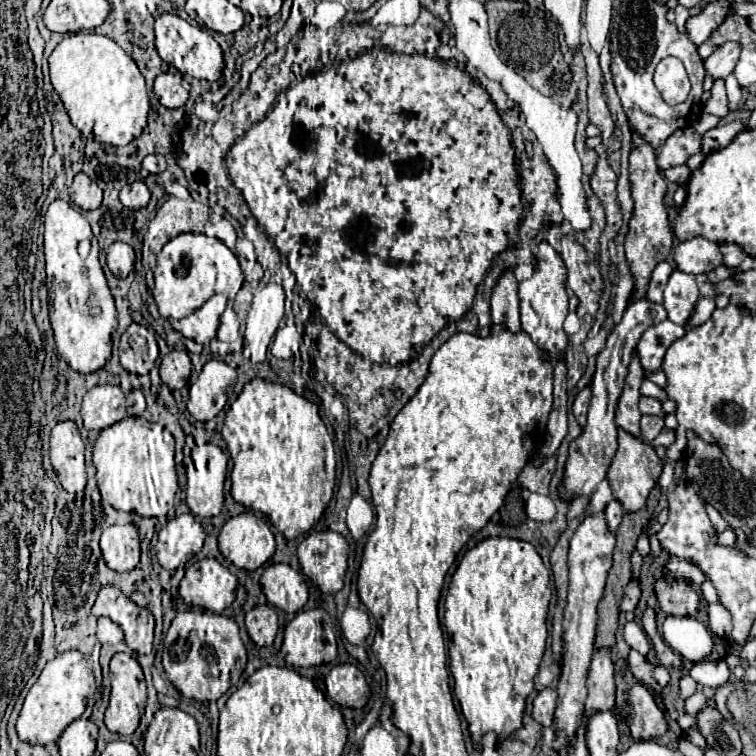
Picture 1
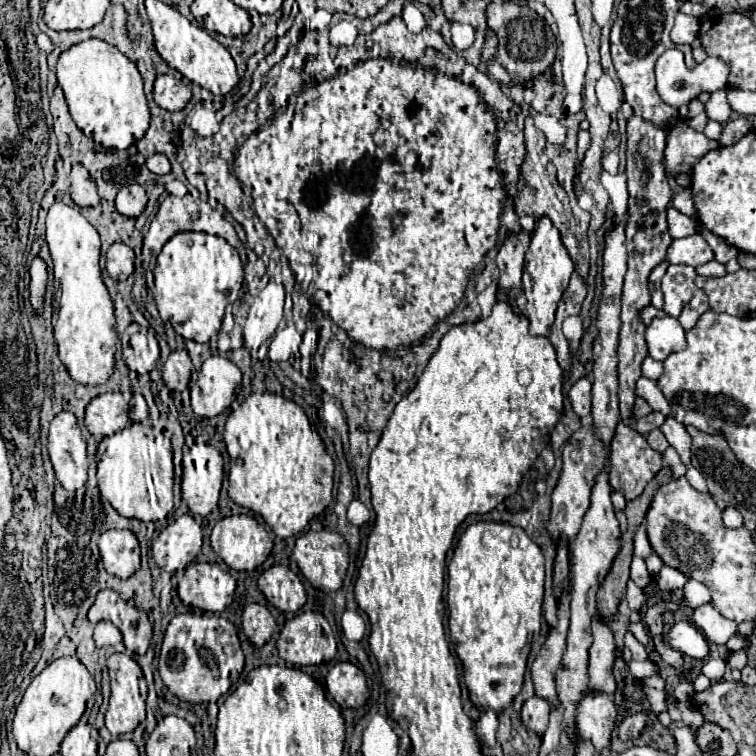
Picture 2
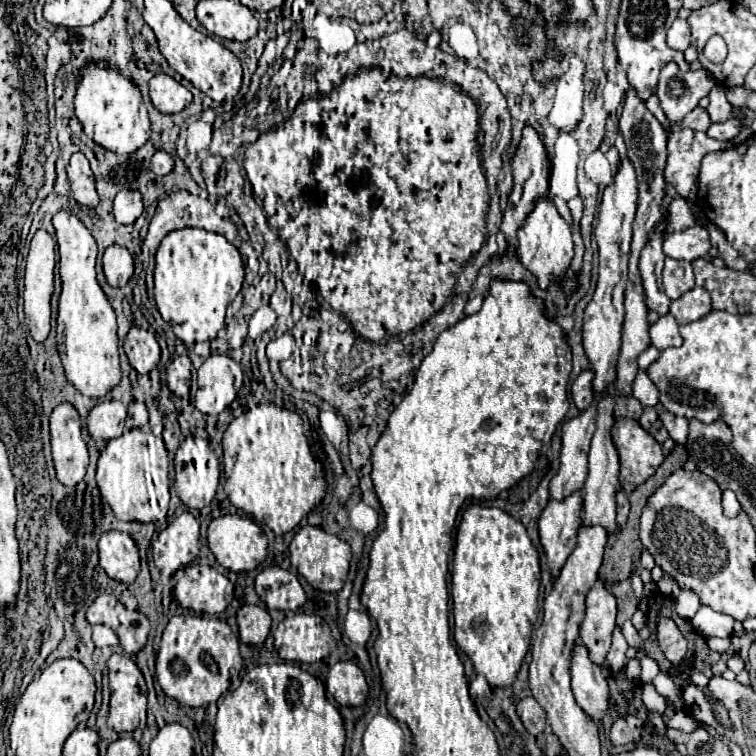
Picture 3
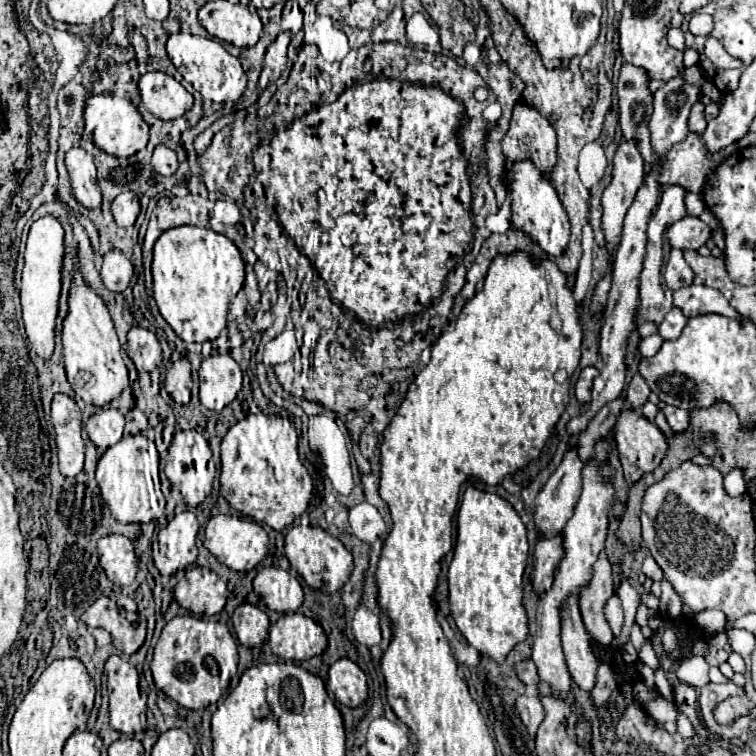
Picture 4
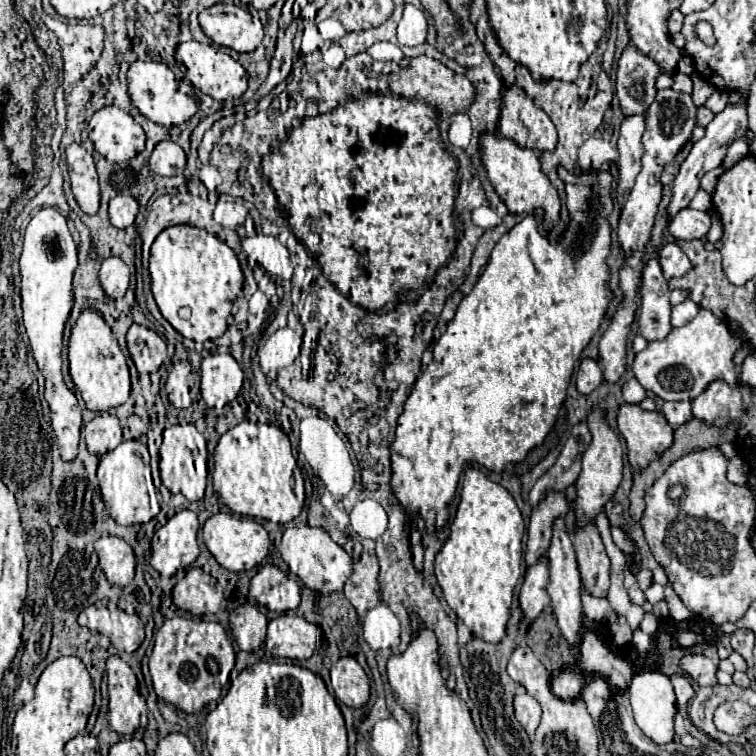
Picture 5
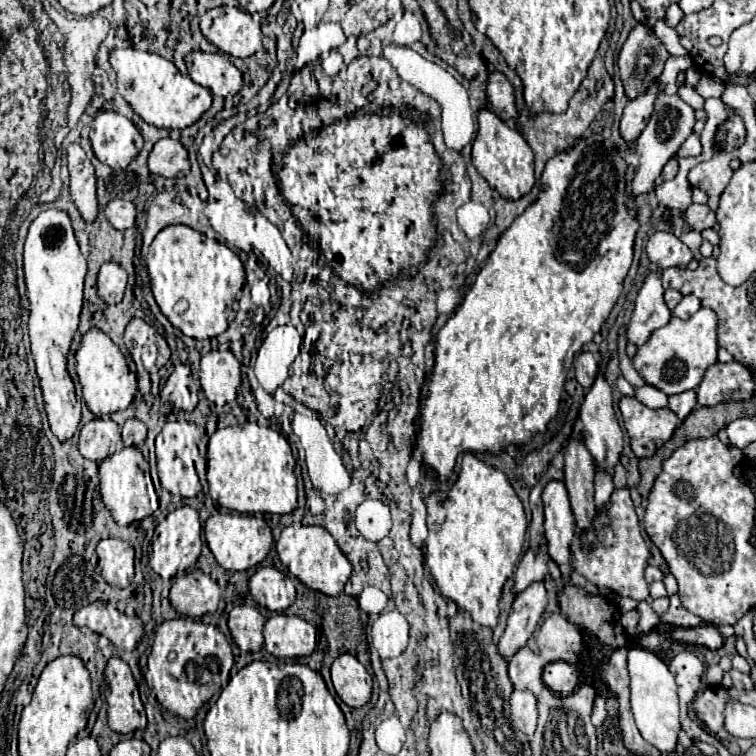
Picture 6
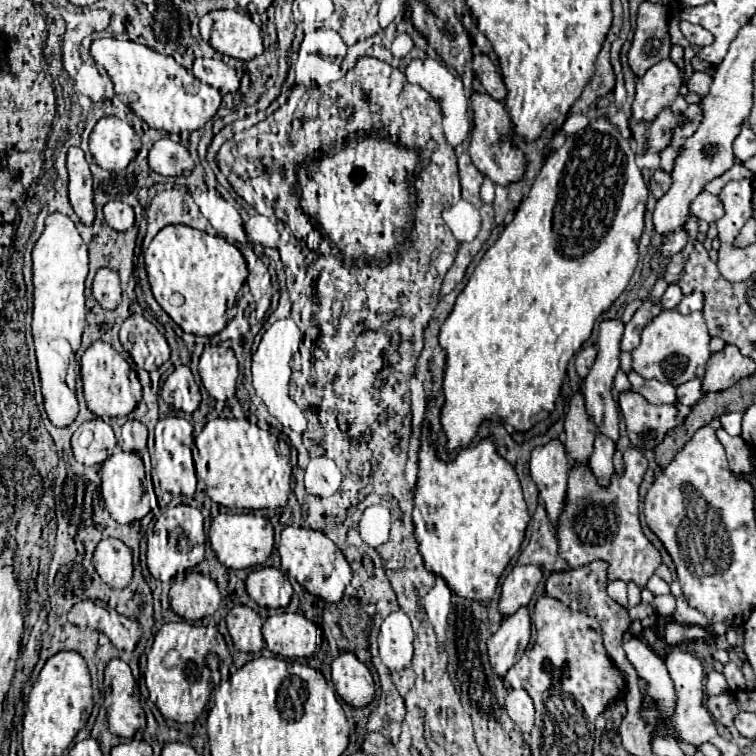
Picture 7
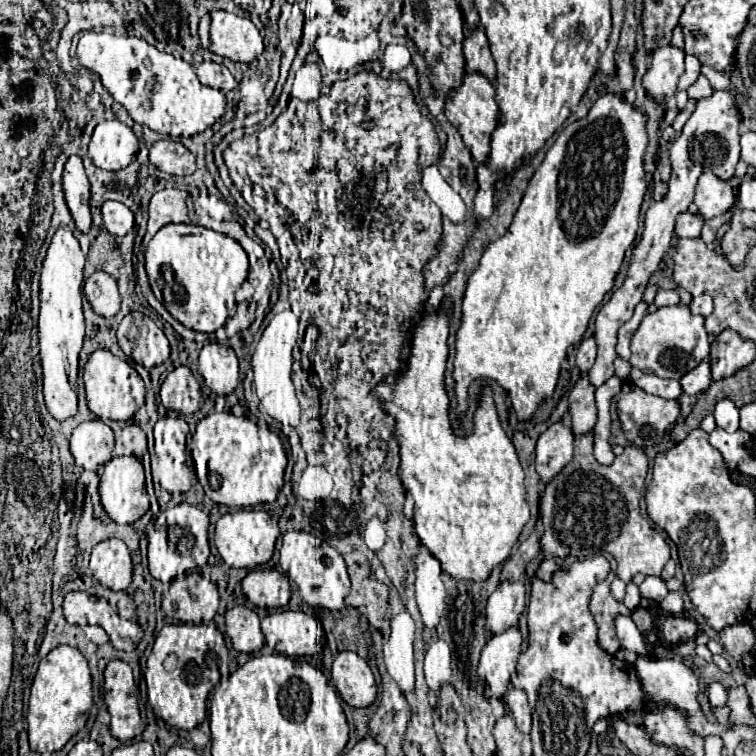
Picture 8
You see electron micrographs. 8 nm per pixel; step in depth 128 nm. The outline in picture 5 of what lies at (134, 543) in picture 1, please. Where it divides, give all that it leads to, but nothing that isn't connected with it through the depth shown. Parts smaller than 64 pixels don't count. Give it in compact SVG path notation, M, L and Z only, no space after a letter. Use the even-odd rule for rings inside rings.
M102 536L94 544L94 550L100 558L100 568L104 570L110 584L122 588L132 582L136 558L132 548L122 538Z

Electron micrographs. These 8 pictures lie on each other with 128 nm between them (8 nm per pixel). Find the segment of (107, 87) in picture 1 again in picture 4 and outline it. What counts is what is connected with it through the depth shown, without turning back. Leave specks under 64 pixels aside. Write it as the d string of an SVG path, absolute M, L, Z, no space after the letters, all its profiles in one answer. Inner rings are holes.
M112 92L92 94L84 102L83 117L85 126L94 126L92 130L94 144L112 156L128 158L146 148L148 144L148 124L142 120L138 108L128 98L118 98Z

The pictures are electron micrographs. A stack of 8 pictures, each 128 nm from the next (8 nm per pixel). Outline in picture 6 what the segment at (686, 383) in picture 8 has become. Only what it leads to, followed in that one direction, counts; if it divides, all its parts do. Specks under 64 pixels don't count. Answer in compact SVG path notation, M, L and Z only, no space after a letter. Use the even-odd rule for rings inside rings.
M682 392L680 396L670 396L668 398L668 408L680 418L684 420L694 408L696 408L696 392Z

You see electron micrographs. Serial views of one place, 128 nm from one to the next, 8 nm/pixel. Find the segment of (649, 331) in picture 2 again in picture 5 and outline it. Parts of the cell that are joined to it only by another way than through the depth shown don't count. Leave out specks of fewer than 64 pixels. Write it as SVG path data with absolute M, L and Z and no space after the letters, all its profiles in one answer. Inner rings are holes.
M690 298L678 306L672 306L672 328L688 324L698 314L698 310L700 310L700 306L694 304Z

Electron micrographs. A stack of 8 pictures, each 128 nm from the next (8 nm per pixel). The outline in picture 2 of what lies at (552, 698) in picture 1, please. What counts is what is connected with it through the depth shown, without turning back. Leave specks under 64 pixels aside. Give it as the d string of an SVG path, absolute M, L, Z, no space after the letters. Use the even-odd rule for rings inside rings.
M540 696L528 698L524 702L524 706L522 706L522 720L524 720L524 724L528 724L528 728L532 728L540 736L548 728L548 716L550 716L550 702L540 698Z

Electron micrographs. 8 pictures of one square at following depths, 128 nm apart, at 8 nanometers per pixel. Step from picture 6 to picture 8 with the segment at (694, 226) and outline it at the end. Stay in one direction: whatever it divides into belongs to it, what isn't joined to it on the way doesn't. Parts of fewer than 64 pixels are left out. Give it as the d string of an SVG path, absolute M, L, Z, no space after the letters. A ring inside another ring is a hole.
M706 172L698 180L694 204L698 206L698 210L704 218L722 216L734 204L732 186Z

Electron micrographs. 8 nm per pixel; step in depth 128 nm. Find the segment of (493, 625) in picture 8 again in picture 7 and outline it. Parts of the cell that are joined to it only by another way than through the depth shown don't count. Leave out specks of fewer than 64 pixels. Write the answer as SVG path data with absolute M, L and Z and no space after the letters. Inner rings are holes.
M514 566L514 570L506 576L502 584L502 596L500 596L500 612L504 616L510 616L516 612L516 608L526 606L542 580L540 566Z

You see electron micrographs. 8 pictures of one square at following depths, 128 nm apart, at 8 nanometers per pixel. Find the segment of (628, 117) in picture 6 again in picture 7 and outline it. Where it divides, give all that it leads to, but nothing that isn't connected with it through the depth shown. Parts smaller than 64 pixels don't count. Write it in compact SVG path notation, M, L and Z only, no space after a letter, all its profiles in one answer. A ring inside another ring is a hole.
M662 60L654 64L636 82L636 96L632 102L632 116L636 122L650 122L658 116L664 106L670 106L682 84L680 70L670 62Z

